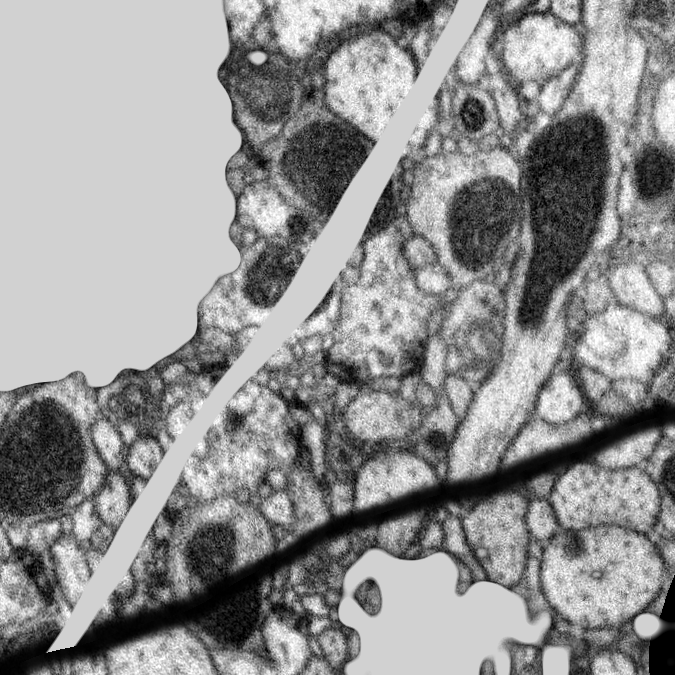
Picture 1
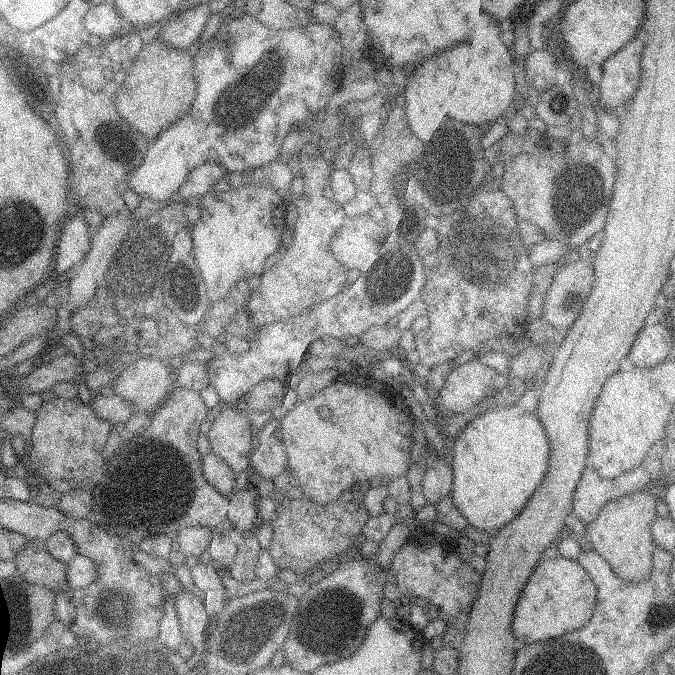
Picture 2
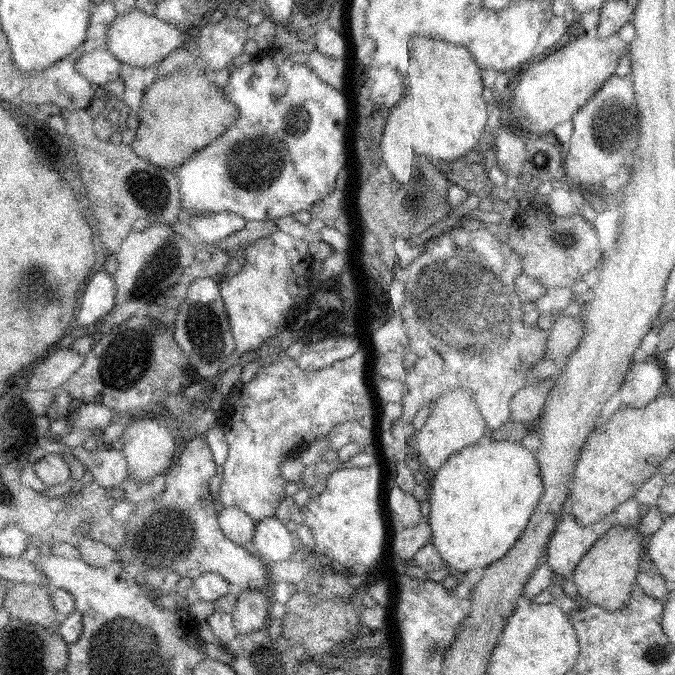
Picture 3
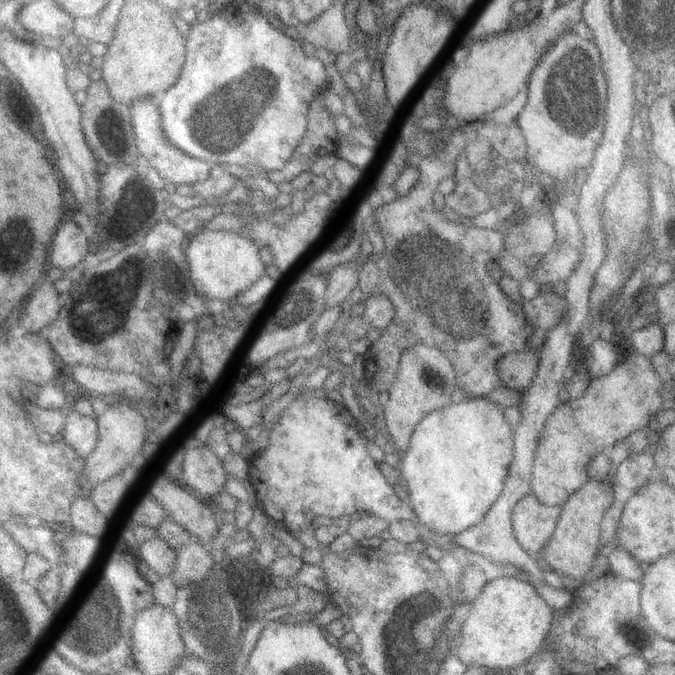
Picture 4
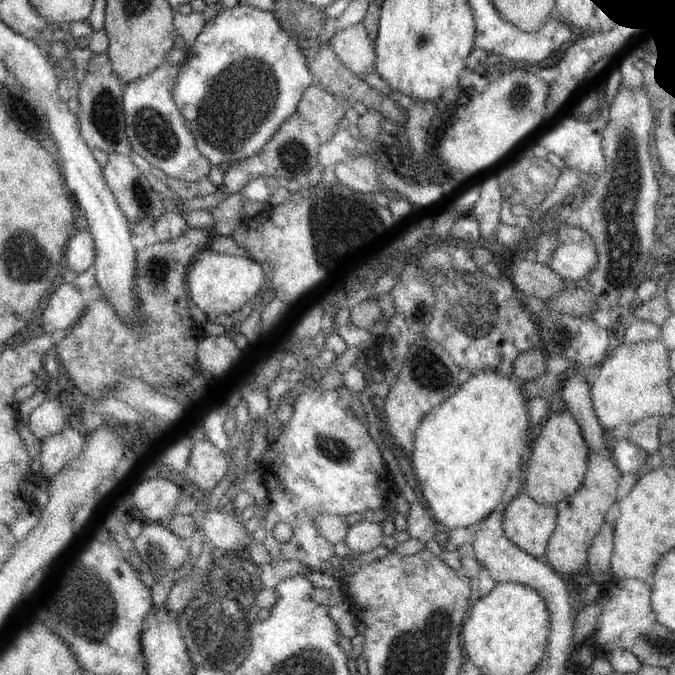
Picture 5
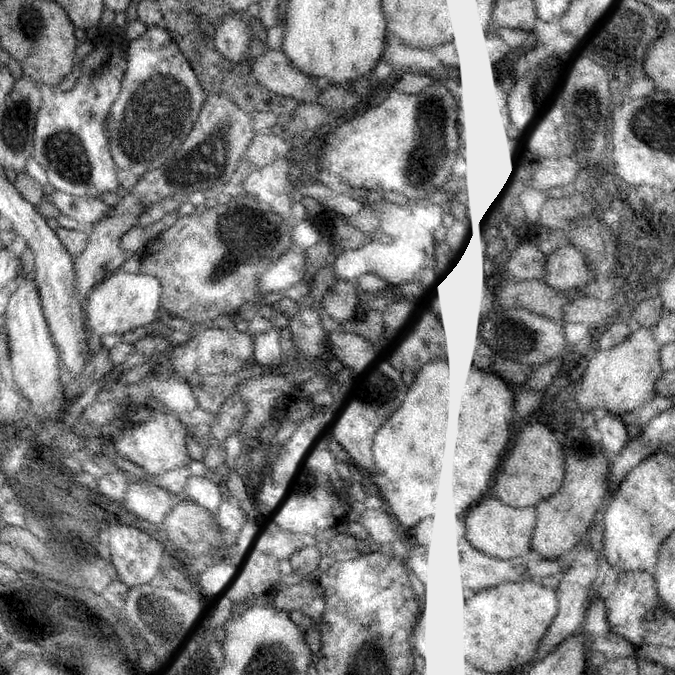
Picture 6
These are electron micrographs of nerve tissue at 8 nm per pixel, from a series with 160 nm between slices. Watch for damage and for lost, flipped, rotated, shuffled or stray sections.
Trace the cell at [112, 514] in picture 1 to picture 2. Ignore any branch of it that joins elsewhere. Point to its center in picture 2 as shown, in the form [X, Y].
[241, 509]

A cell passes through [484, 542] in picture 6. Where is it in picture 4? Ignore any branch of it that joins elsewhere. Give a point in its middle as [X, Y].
[532, 523]

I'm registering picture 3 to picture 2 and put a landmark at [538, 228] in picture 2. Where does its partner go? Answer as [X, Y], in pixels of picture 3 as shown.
[512, 276]

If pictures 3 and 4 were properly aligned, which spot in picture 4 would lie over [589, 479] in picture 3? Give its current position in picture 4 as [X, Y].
[549, 455]

